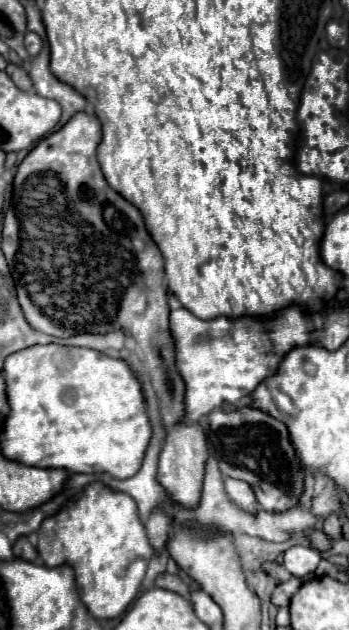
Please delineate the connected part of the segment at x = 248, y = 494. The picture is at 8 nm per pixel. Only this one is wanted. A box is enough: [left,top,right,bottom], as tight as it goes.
[225,477,257,515]

